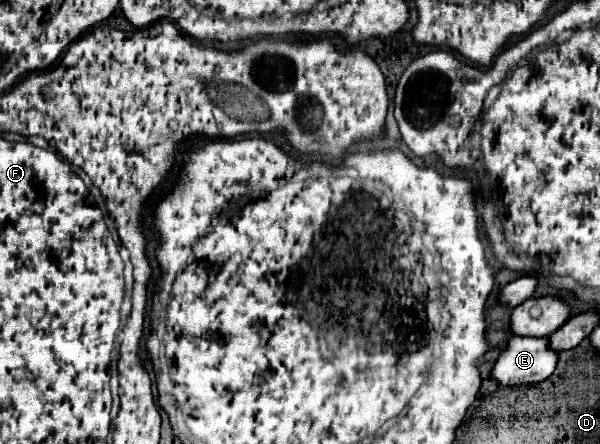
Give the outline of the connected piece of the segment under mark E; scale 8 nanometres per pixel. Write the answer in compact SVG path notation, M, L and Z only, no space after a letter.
M512 335L490 371L492 379L500 385L524 385L548 379L556 367L558 355L548 351L546 345L546 337L532 339Z

